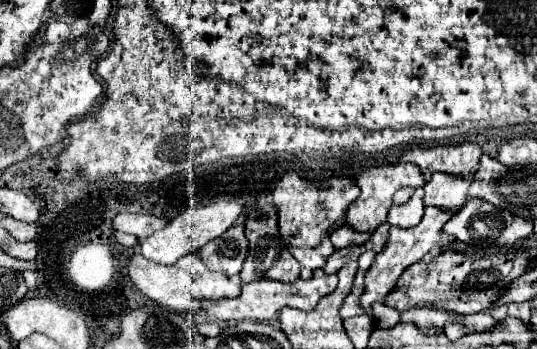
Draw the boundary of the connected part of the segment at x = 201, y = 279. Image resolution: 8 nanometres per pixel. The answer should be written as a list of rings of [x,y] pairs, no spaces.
[[[136,253],[128,261],[128,275],[130,275],[132,283],[148,299],[152,299],[158,305],[162,305],[164,309],[172,309],[172,311],[198,311],[204,301],[220,301],[224,297],[236,297],[236,293],[240,293],[240,281],[232,281],[224,273],[210,271],[200,261],[198,253],[188,253],[170,267],[148,261],[140,253]]]

